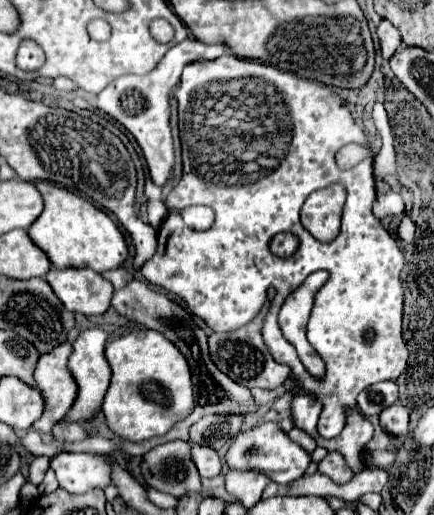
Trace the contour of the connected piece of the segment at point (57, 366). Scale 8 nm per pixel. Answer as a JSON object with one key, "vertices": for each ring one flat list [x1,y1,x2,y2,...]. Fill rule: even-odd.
{"vertices":[[64,343,50,353,40,355,38,359,34,381,44,397,44,413,32,425,32,429,38,433,50,433,56,421,66,415,66,409,72,407,72,401,76,397,76,383,66,367,70,353,72,345]]}

